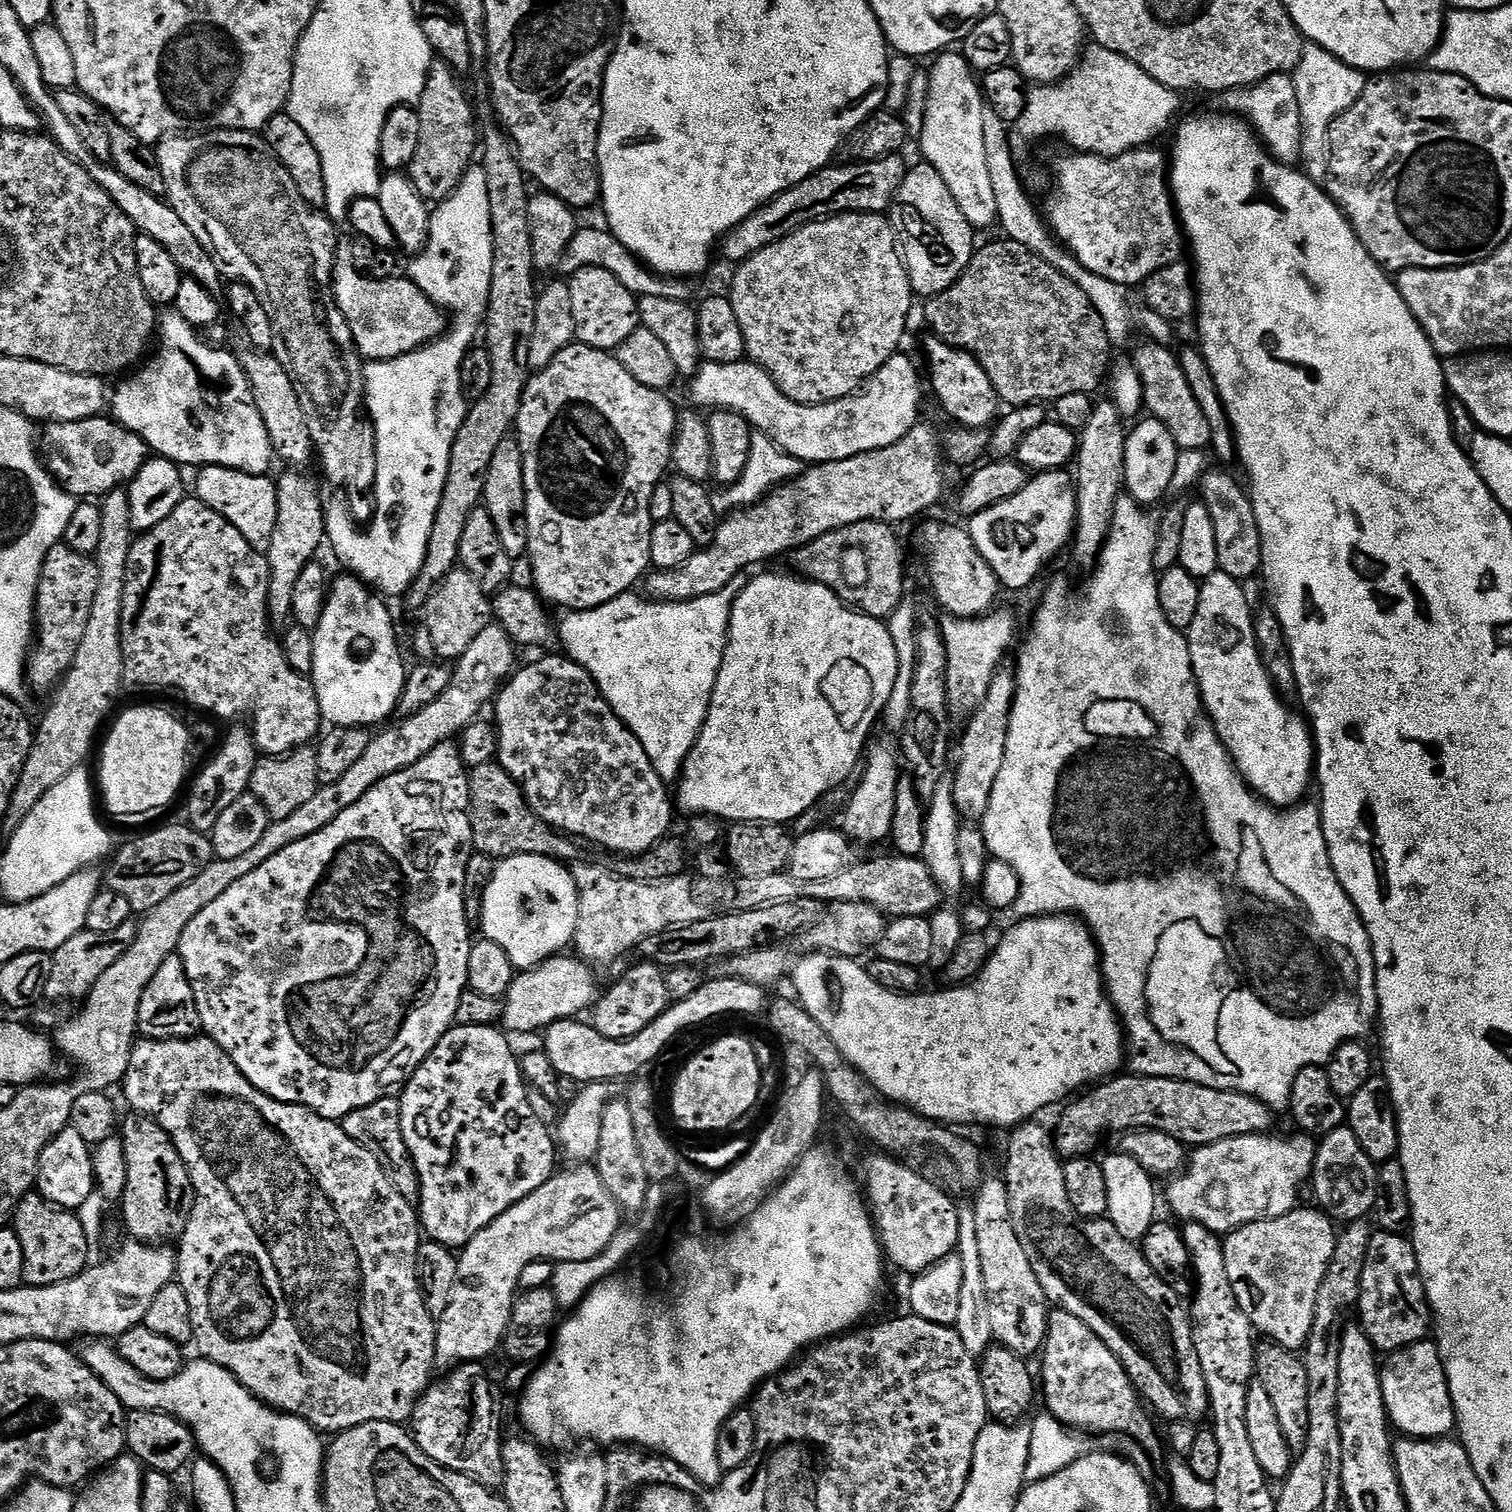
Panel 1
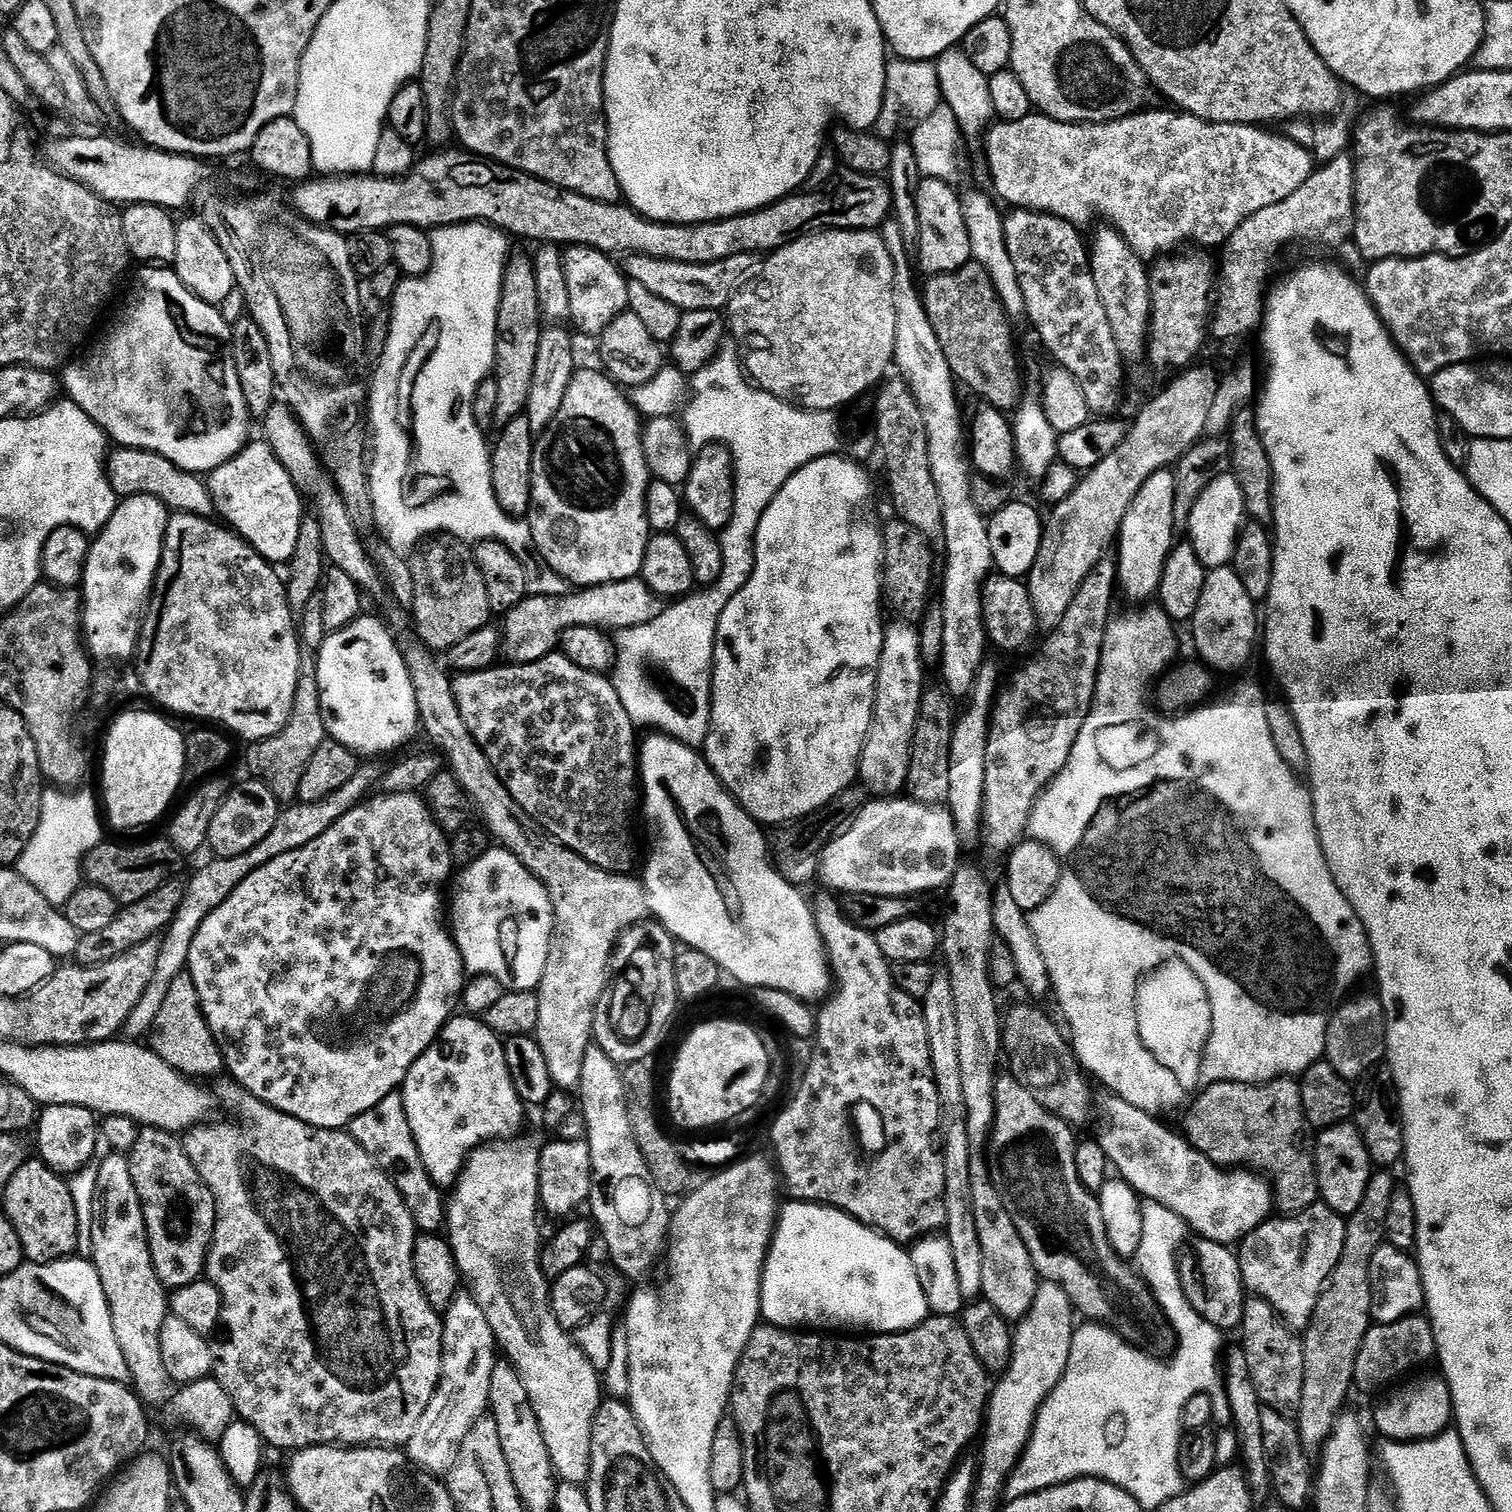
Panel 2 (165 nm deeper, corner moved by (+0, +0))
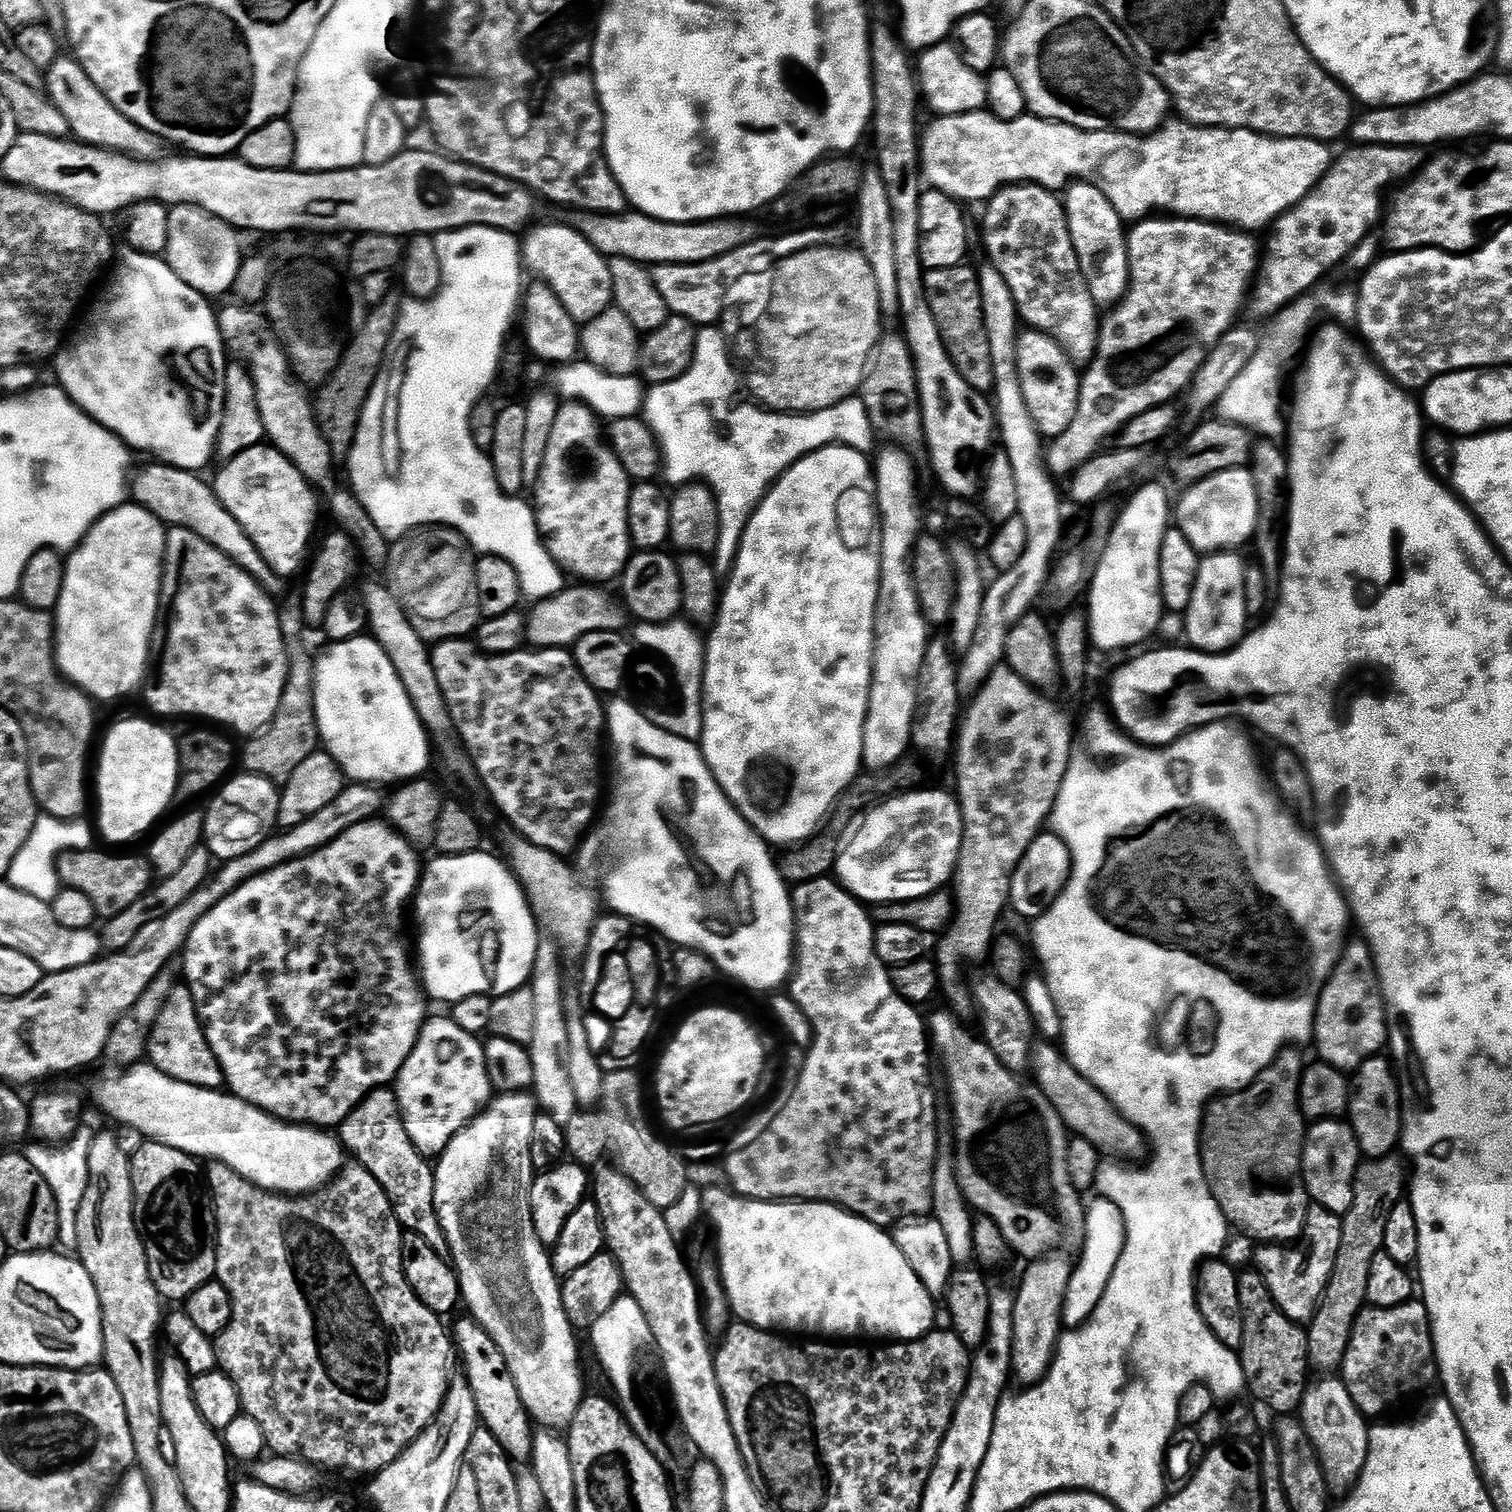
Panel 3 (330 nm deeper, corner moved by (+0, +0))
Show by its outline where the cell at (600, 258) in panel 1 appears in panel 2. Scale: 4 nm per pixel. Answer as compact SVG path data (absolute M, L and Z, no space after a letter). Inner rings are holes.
M747 252L713 264L687 264L686 262L633 255L629 255L625 260L628 261L623 261L622 271L629 281L642 282L642 286L646 286L646 290L658 294L658 298L678 306L681 313L685 313L690 310L727 309L728 303L732 301L732 295L737 292L742 281L749 275L747 272L752 268L754 256L753 253Z

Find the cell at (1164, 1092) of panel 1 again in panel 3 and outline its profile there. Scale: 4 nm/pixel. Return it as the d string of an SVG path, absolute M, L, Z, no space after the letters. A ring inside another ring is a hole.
M1289 1046L1276 1056L1275 1062L1268 1067L1249 1088L1242 1092L1234 1092L1211 1101L1206 1112L1206 1127L1202 1133L1202 1151L1204 1153L1204 1168L1208 1171L1208 1181L1212 1183L1212 1190L1216 1194L1216 1200L1224 1211L1224 1217L1228 1219L1229 1225L1240 1232L1245 1232L1252 1240L1264 1240L1268 1246L1288 1246L1305 1235L1308 1227L1308 1209L1310 1197L1308 1187L1304 1184L1304 1138L1306 1135L1306 1117L1300 1108L1300 1083L1304 1078L1306 1059L1299 1052L1299 1047Z

